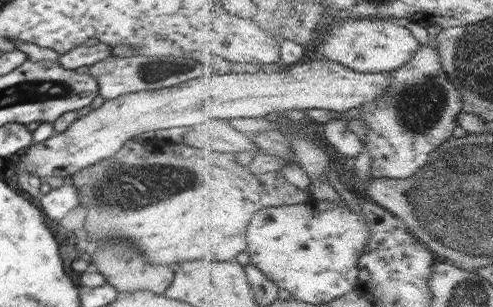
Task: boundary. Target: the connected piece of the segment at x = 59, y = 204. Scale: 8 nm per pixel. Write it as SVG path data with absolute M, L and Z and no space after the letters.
M66 178L64 185L58 189L52 189L50 193L42 195L40 207L49 221L60 221L66 214L75 209L80 202L78 201L78 189L70 178Z

